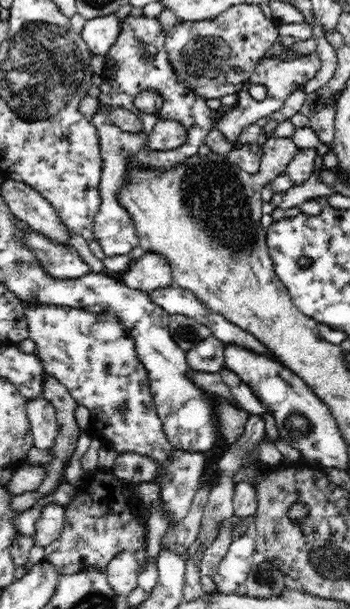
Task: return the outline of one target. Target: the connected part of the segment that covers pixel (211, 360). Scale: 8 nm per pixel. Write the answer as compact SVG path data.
M214 335L209 336L186 354L191 370L200 372L219 372L225 368L224 348L226 344Z

